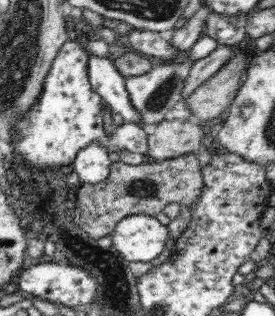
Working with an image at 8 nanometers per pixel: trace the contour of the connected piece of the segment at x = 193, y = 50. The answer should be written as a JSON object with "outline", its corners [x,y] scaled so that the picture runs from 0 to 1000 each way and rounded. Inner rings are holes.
{"outline":[[[775,108],[735,114],[691,149],[691,158],[676,161],[665,180],[655,180],[655,193],[607,199],[611,206],[575,206],[527,237],[455,244],[458,256],[451,263],[462,297],[469,301],[476,335],[513,364],[505,389],[513,389],[516,405],[542,411],[571,389],[611,373],[615,354],[636,339],[633,332],[655,332],[662,323],[662,285],[673,253],[684,250],[691,212],[720,187],[742,187],[738,180],[764,174],[793,146],[796,139]]]}

